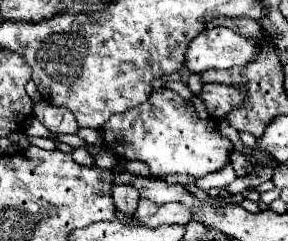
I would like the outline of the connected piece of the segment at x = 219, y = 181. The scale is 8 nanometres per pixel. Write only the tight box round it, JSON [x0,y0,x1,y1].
[199,163,237,191]

